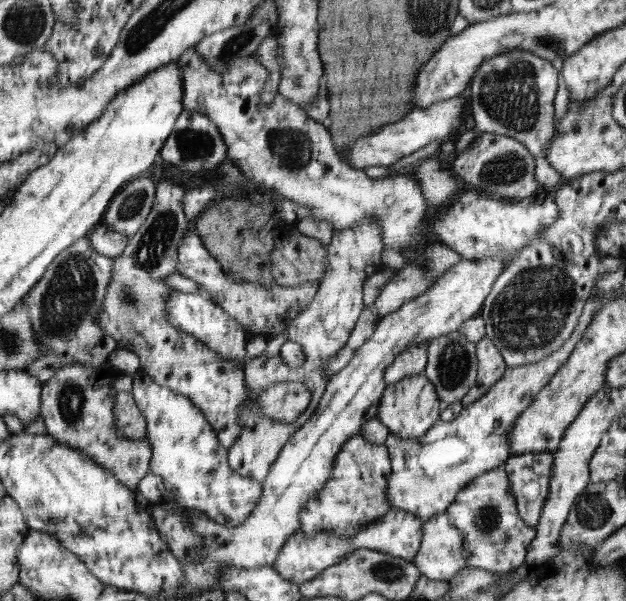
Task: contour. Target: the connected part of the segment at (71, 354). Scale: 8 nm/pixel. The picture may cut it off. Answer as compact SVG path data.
M84 237L58 256L43 278L23 296L31 327L38 333L39 344L45 348L45 353L25 371L39 377L42 385L69 364L99 367L108 362L108 355L116 348L117 341L99 325L98 316L107 298L107 288L111 286L114 266L110 257L96 253L89 237Z

